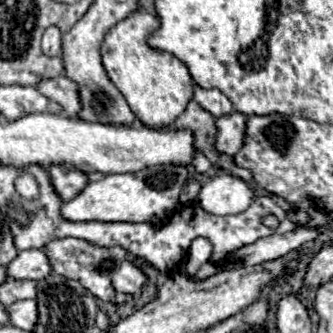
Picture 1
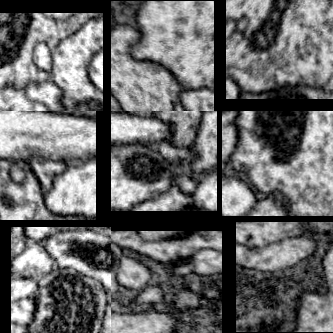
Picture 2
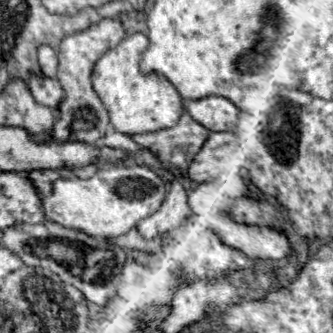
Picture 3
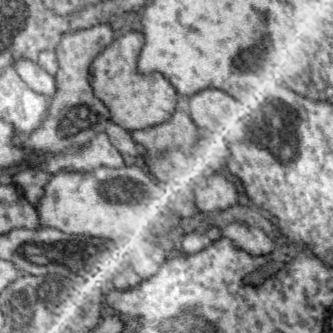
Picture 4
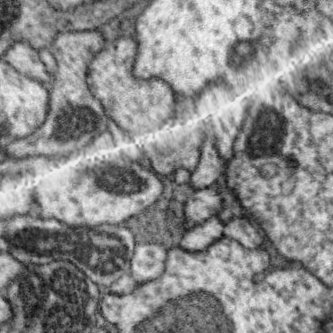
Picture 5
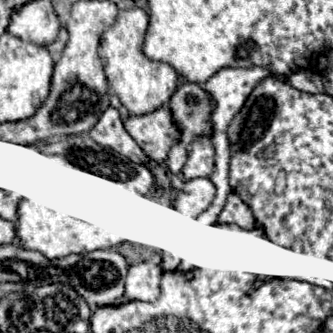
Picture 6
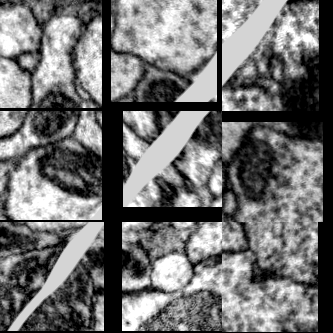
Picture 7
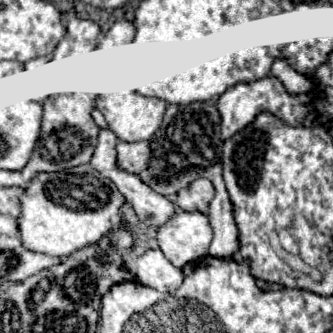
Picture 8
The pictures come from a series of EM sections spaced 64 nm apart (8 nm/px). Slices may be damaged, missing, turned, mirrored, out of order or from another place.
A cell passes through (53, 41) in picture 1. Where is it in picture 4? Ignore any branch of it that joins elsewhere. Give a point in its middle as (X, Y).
(48, 60)

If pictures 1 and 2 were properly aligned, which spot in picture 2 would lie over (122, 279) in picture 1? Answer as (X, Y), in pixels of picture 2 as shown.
(120, 275)

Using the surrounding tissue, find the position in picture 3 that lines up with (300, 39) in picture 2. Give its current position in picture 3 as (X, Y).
(302, 48)

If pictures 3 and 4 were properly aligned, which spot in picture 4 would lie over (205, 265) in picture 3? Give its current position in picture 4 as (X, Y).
(212, 277)

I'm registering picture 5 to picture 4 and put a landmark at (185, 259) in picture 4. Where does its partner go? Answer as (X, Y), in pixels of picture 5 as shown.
(185, 261)

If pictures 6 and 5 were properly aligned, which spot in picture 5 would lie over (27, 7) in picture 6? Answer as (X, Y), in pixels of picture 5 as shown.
(9, 35)

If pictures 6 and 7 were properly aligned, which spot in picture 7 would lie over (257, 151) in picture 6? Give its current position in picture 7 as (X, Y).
(262, 196)

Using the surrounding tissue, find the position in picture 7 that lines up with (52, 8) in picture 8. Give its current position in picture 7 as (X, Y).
(34, 3)

